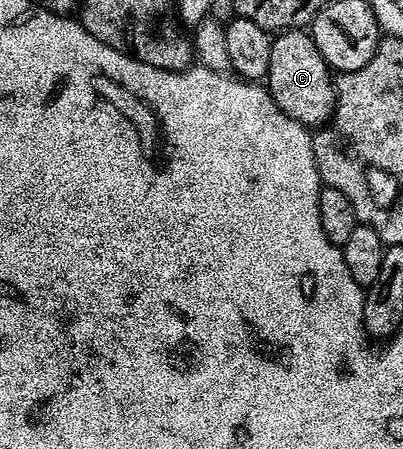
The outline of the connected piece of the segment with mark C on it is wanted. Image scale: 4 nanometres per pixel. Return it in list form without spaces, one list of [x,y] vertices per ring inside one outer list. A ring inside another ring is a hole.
[[[304,29],[282,30],[273,38],[267,89],[278,108],[301,126],[321,128],[328,123],[337,102],[335,78],[319,48],[315,48],[312,33]]]

